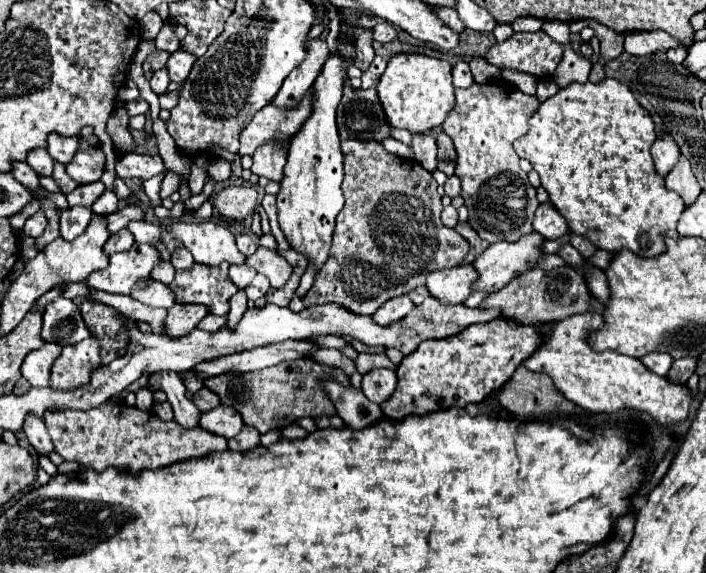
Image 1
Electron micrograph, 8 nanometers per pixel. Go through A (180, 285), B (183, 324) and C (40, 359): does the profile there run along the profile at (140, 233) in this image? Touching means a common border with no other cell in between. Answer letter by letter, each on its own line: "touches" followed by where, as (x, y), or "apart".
A: apart
B: apart
C: apart

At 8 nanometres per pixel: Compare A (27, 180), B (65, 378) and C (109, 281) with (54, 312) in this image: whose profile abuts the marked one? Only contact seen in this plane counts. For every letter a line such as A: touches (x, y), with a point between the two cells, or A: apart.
A: apart
B: touches (77, 342)
C: apart

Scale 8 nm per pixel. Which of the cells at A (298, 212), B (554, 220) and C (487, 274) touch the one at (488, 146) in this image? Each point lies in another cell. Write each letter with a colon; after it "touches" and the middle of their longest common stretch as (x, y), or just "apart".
A: apart
B: touches (534, 216)
C: touches (510, 240)

